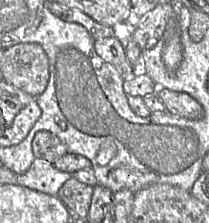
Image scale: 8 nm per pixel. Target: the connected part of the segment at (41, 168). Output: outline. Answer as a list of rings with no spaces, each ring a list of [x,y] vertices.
[[[35,158],[30,168],[18,175],[16,184],[56,196],[62,185],[72,177],[72,173],[56,169],[53,163]]]

